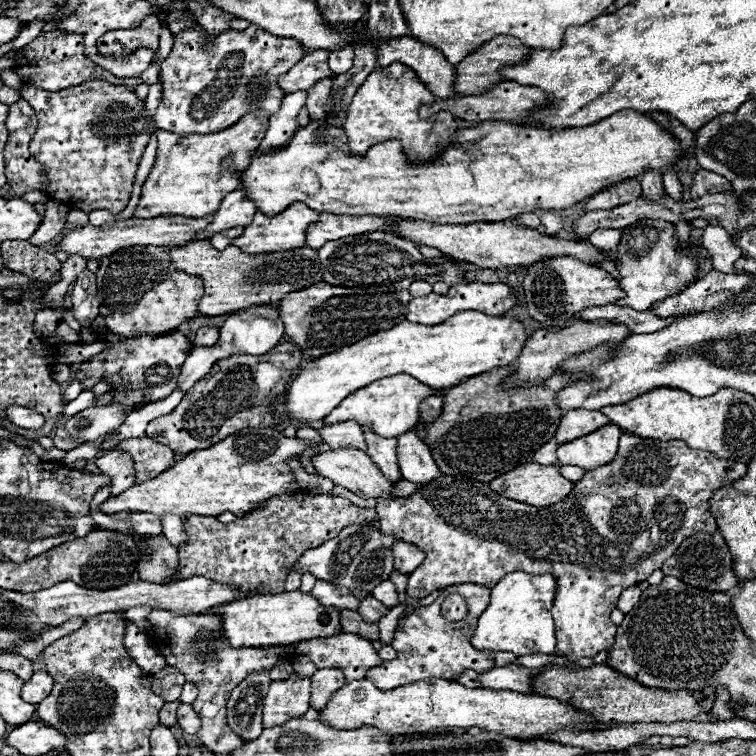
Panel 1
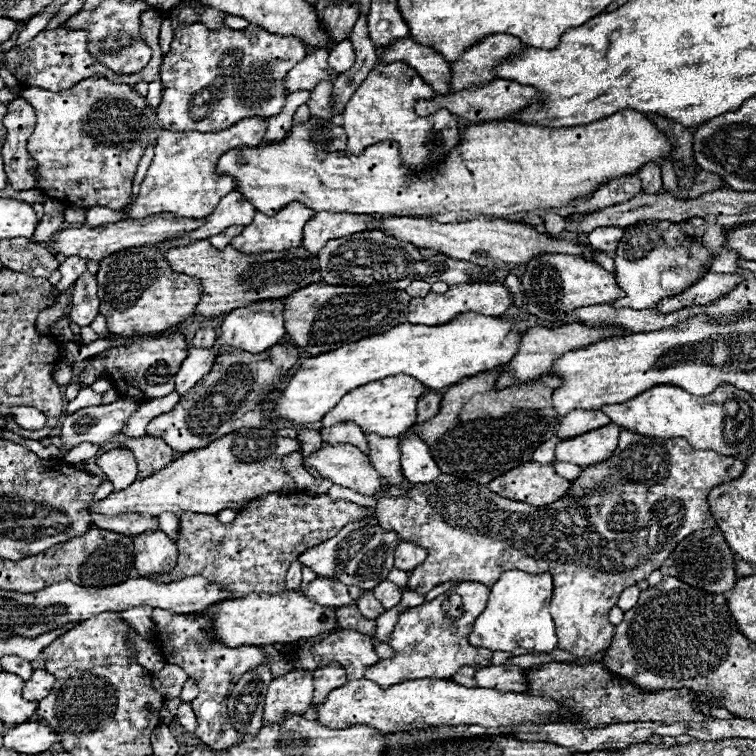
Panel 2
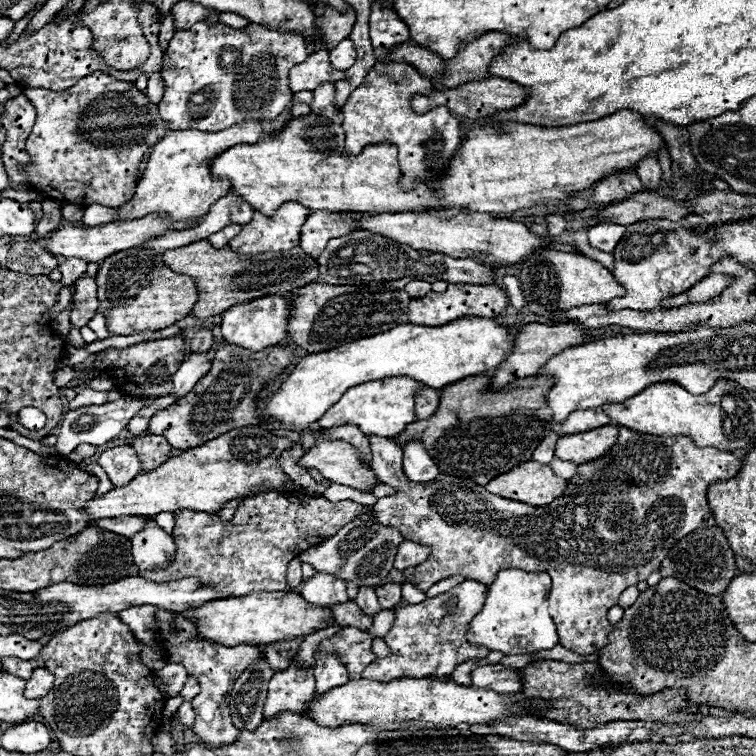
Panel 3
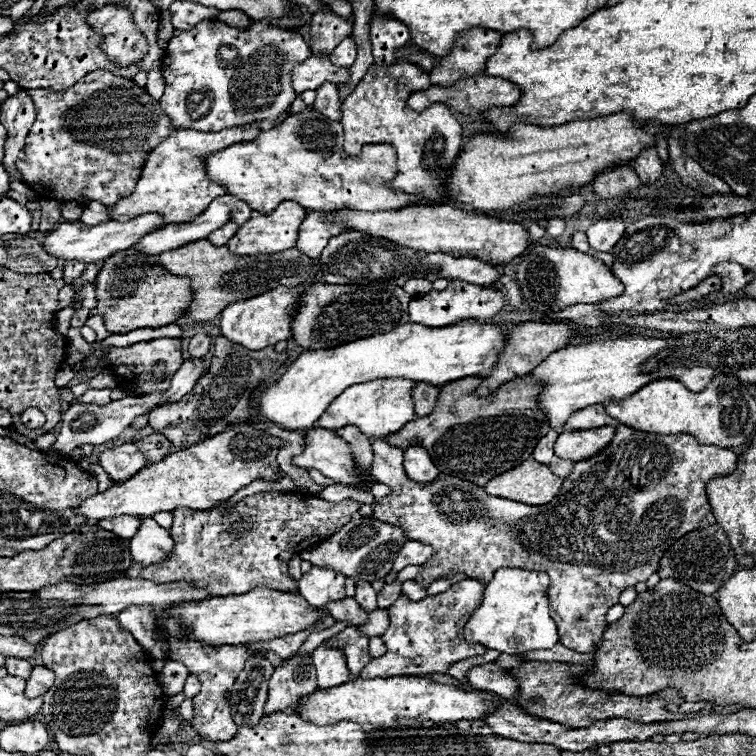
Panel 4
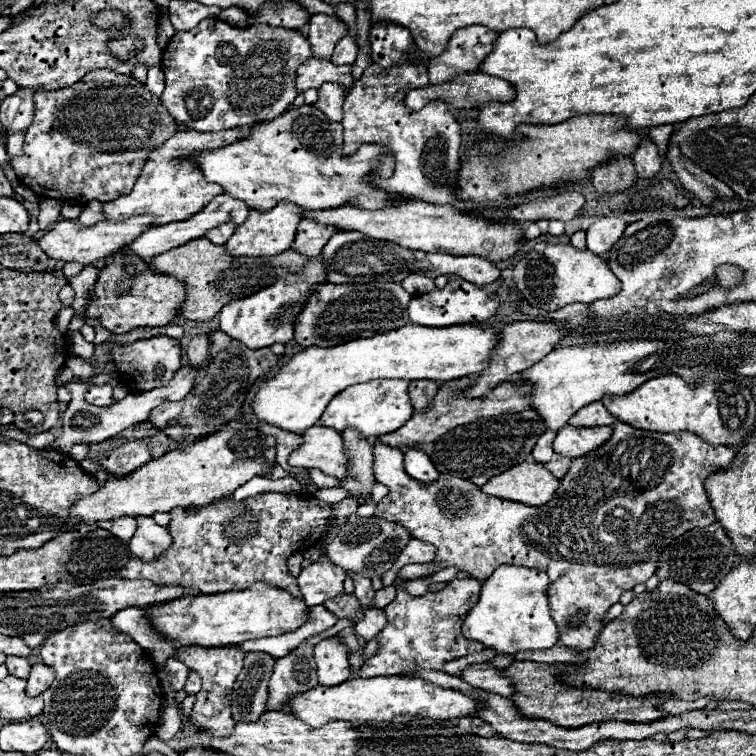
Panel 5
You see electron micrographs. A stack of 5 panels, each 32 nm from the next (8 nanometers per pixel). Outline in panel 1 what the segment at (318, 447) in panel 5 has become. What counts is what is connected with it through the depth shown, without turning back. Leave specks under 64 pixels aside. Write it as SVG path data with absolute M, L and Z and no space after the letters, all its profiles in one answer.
M328 448L310 458L320 476L352 490L362 498L392 498L392 482L386 480L370 456L358 448Z

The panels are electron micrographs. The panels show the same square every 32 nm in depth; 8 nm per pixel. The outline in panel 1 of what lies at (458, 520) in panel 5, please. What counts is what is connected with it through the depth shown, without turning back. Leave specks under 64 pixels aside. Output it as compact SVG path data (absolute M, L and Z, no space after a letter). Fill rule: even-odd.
M364 428L364 438L366 438L366 444L368 444L366 454L378 466L378 470L388 480L400 482L402 474L400 474L400 466L398 466L398 458L396 458L396 444L398 444L396 438L382 438L368 428ZM622 432L620 446L618 446L618 452L616 452L614 460L610 464L600 466L600 468L588 470L582 476L582 480L574 482L574 488L572 488L570 496L560 500L560 502L556 502L556 504L552 504L552 506L536 508L536 506L530 506L530 504L520 504L516 500L508 500L508 498L492 492L488 488L488 484L480 484L476 480L464 480L464 478L444 476L442 474L434 482L430 482L430 484L418 488L416 492L412 492L410 498L378 498L376 512L378 512L378 522L380 522L380 528L382 528L384 534L394 534L398 540L416 544L428 554L424 564L420 564L420 568L416 568L410 574L408 588L406 588L406 594L410 594L410 596L424 598L432 590L444 588L448 584L466 584L466 582L482 584L486 588L494 588L504 574L516 572L516 570L522 570L522 572L528 572L528 574L552 574L556 578L558 592L568 592L568 590L572 592L572 608L552 608L550 610L552 616L554 616L554 624L556 624L556 638L558 638L556 652L566 654L570 662L576 662L580 658L594 658L598 652L608 650L612 646L614 634L616 634L616 624L610 622L610 612L616 608L616 602L618 602L620 594L628 586L638 584L638 582L646 580L654 570L660 570L664 560L668 560L668 556L672 556L676 552L676 548L682 544L682 540L686 540L688 536L692 536L692 534L696 534L700 530L702 532L714 532L716 530L716 520L710 514L708 500L710 500L710 496L712 496L712 492L716 488L732 484L734 480L740 480L744 474L746 474L746 464L734 462L734 460L720 460L718 456L714 456L712 452L706 452L706 450L692 450L692 448L688 448L688 444L684 444L684 440L666 440L666 442L662 442L662 440L640 438L640 436L634 436L630 432Z

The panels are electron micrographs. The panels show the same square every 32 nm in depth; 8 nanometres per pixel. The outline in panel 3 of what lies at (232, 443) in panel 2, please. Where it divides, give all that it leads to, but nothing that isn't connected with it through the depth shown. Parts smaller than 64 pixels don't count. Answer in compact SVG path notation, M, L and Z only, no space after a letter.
M240 426L226 434L220 434L214 440L208 440L202 446L182 450L180 454L168 458L164 464L140 472L132 482L122 488L112 488L100 498L86 502L84 512L96 518L114 518L114 516L156 516L160 512L178 512L178 510L196 510L196 512L216 512L226 506L226 502L248 492L252 486L264 484L266 490L280 488L288 476L278 464L282 450L292 446L290 440L278 438L268 430L258 426Z

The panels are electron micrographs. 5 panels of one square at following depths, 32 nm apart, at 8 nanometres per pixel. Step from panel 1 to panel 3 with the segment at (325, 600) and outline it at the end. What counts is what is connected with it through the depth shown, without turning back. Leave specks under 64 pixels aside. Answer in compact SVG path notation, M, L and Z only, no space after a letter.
M314 572L312 578L302 580L300 584L300 594L318 606L330 606L330 604L338 604L338 602L346 602L346 582L326 574L326 572Z

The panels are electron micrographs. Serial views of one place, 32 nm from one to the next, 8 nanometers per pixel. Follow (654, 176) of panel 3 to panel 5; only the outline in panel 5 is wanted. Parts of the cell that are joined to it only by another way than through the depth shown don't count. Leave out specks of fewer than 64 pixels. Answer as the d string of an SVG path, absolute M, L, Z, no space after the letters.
M644 138L642 144L638 144L632 160L634 160L634 166L636 166L638 178L644 178L644 180L654 178L656 172L660 170L660 164L662 164L662 158L658 154L658 146L650 138Z

